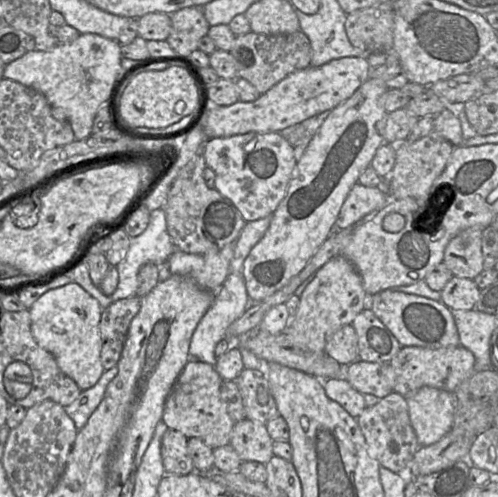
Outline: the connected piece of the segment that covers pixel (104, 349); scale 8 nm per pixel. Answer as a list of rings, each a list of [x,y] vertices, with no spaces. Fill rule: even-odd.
[[[138,296],[120,299],[103,309],[100,320],[101,362],[105,370],[117,366],[132,319],[141,308]]]

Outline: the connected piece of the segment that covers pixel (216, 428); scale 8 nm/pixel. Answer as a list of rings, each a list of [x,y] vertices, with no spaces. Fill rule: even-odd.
[[[189,361],[165,402],[162,422],[169,429],[181,432],[188,439],[200,438],[213,450],[230,445],[235,422],[230,417],[227,405],[221,397],[222,382],[223,379],[214,366],[200,361]]]

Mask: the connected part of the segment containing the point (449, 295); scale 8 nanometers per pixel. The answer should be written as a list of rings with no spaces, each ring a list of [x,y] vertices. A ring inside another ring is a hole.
[[[453,276],[440,292],[441,302],[449,309],[472,310],[480,288],[471,279]]]

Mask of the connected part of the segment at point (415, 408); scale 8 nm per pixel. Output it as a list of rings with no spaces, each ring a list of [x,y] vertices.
[[[422,387],[406,397],[411,425],[420,446],[439,441],[453,426],[454,392]]]

